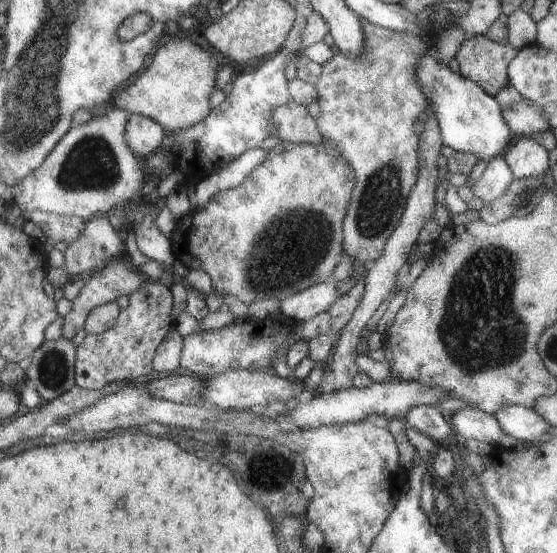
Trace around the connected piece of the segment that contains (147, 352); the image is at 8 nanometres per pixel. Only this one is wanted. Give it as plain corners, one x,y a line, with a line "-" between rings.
146,278
142,284
130,294
126,308
120,309
114,324
102,332
102,334
87,334
76,347
73,362
74,385
83,389
98,390
100,386
106,386
116,380
134,380
140,376
146,376
151,372
151,358
158,343
171,331
174,322
170,318
172,314
172,296
169,286

